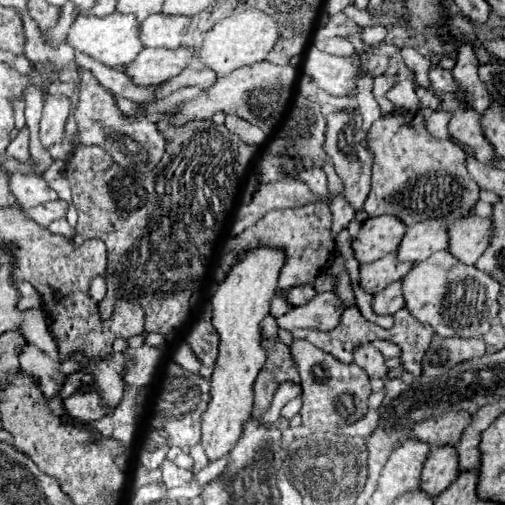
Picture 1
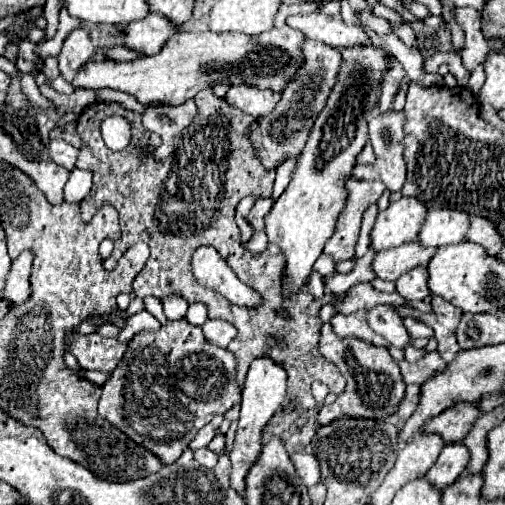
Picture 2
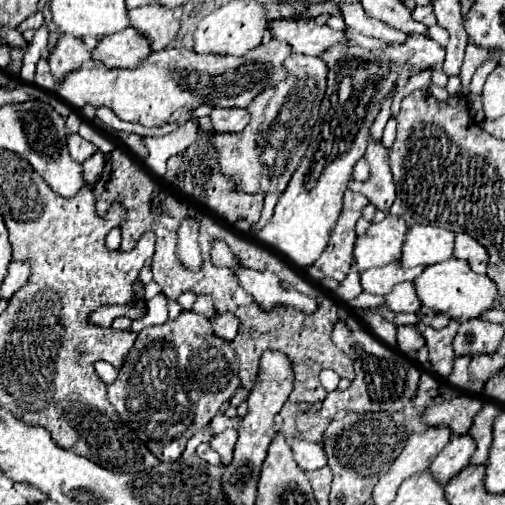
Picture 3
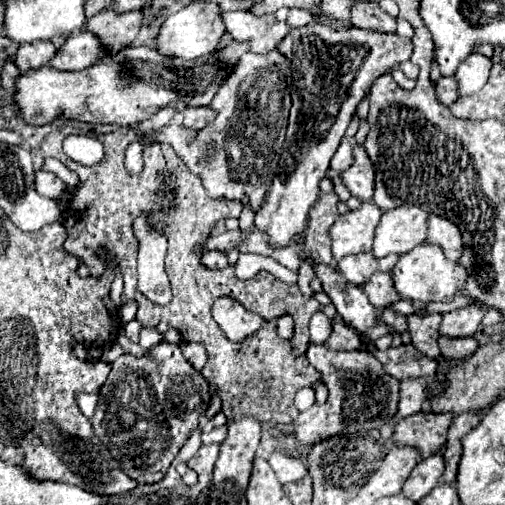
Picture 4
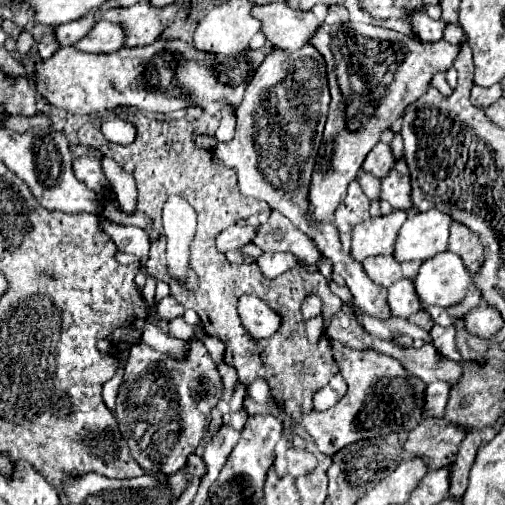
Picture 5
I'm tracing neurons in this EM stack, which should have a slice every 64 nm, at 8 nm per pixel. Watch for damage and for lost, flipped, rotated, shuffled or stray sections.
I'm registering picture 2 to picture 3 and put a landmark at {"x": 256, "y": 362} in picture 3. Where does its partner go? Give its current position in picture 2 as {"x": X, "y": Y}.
{"x": 249, "y": 374}

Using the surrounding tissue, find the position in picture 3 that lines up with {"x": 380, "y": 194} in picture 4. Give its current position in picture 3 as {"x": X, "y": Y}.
{"x": 401, "y": 212}

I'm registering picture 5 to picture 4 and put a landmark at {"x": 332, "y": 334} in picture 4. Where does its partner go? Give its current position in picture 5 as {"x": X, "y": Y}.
{"x": 354, "y": 333}

